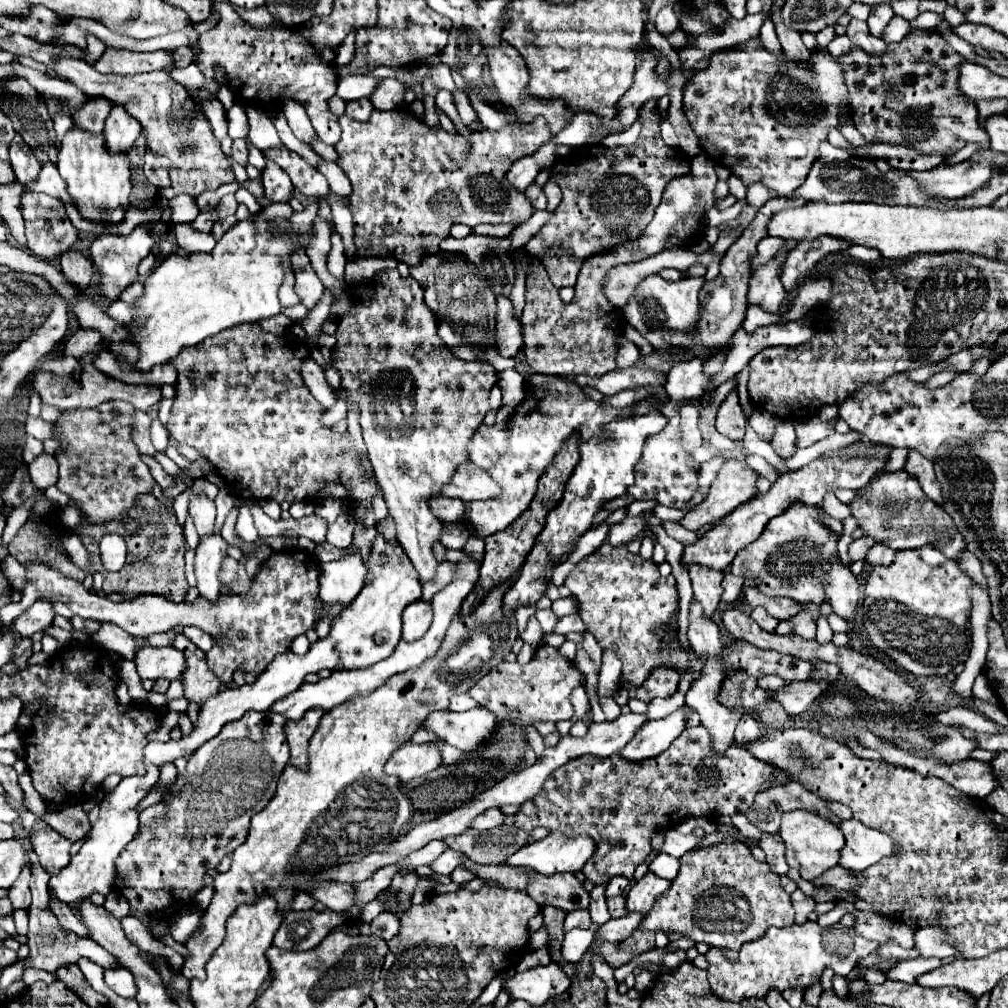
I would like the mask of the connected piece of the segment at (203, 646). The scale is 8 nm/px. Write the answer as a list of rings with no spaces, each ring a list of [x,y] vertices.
[[[186,626],[186,628],[184,628],[184,634],[186,634],[200,650],[204,650],[204,652],[208,652],[208,650],[212,648],[212,644],[214,644],[212,638],[210,638],[204,630],[198,630],[196,626]]]

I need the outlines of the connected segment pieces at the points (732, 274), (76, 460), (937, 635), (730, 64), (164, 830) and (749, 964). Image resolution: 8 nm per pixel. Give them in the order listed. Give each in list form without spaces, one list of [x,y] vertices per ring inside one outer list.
[[[772,198],[768,200],[756,214],[756,218],[752,220],[752,224],[742,232],[742,236],[728,248],[726,258],[722,262],[720,274],[706,282],[700,290],[700,302],[702,302],[702,318],[698,318],[698,334],[704,346],[712,348],[714,344],[726,344],[730,340],[730,336],[742,326],[744,318],[746,318],[746,290],[748,290],[748,280],[752,274],[752,260],[758,254],[756,246],[760,240],[768,238],[766,234],[766,224],[770,222],[772,214],[784,208],[798,208],[804,206],[808,200],[804,198]]]
[[[116,400],[116,402],[104,402],[94,410],[68,410],[56,422],[56,430],[60,434],[58,440],[66,446],[66,454],[58,456],[60,480],[56,486],[74,500],[74,504],[90,518],[90,522],[104,522],[118,518],[136,504],[138,494],[146,494],[152,490],[154,478],[150,476],[148,466],[142,462],[138,448],[130,440],[132,420],[134,420],[134,406]]]
[[[934,546],[896,552],[890,566],[872,568],[864,586],[864,628],[868,640],[876,650],[888,654],[900,668],[914,676],[946,676],[956,664],[966,662],[970,652],[970,584],[972,580],[958,568],[958,564],[934,550]]]
[[[756,38],[740,50],[712,54],[710,68],[690,80],[682,100],[702,152],[730,168],[746,186],[762,182],[778,196],[802,186],[812,162],[818,160],[820,142],[826,140],[822,134],[836,126],[836,114],[848,102],[842,66],[828,52],[814,52],[812,64],[814,70],[804,70],[778,60]]]
[[[270,710],[266,712],[246,712],[244,718],[230,722],[222,732],[200,746],[188,760],[184,774],[184,788],[180,794],[172,794],[166,802],[168,820],[156,820],[150,826],[138,830],[138,838],[122,850],[116,862],[116,882],[114,890],[120,892],[130,904],[130,916],[138,918],[148,930],[154,920],[170,920],[180,910],[192,904],[192,896],[204,888],[204,876],[216,870],[226,854],[232,854],[242,842],[250,828],[250,818],[258,810],[266,808],[266,802],[276,794],[276,782],[288,764],[290,750],[284,736],[286,720]]]
[[[806,922],[792,924],[788,928],[770,928],[762,938],[744,944],[736,960],[728,960],[722,950],[712,948],[706,954],[708,980],[712,992],[722,1000],[742,1002],[744,998],[764,998],[770,988],[808,988],[820,980],[826,968],[846,976],[852,968],[852,960],[856,960],[854,964],[858,966],[858,962],[874,954],[878,946],[878,942],[864,940],[854,932],[854,928],[846,928],[842,924],[822,928],[816,922]]]

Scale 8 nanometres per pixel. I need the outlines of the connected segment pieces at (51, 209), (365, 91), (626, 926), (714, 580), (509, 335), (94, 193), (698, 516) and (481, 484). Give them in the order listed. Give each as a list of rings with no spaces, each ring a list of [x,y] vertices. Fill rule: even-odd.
[[[46,194],[26,198],[22,202],[22,216],[26,222],[26,236],[32,238],[32,252],[42,252],[36,254],[38,258],[56,258],[64,254],[78,238],[76,228],[64,212],[64,204],[48,198]]]
[[[342,76],[338,80],[338,90],[336,96],[342,100],[354,100],[354,98],[362,98],[362,96],[370,96],[374,92],[374,86],[378,86],[382,82],[382,78],[376,76]]]
[[[628,914],[618,920],[608,920],[606,924],[602,924],[598,934],[610,942],[626,940],[640,926],[640,922],[642,922],[642,914]]]
[[[690,566],[690,578],[694,588],[694,598],[702,604],[704,614],[712,616],[724,594],[724,588],[722,588],[724,572],[710,570],[704,566]]]
[[[498,296],[496,312],[496,348],[500,356],[512,358],[522,348],[522,328],[512,316],[512,302],[506,296]]]
[[[72,126],[60,144],[58,170],[84,218],[100,220],[102,210],[114,210],[128,204],[128,196],[132,190],[130,160],[126,154],[108,154],[104,134],[90,134],[88,130]]]
[[[736,460],[724,462],[724,466],[720,468],[718,476],[714,478],[714,482],[712,482],[712,486],[710,486],[710,494],[708,494],[700,504],[696,504],[696,508],[688,510],[688,514],[684,516],[684,520],[682,520],[680,524],[682,524],[684,528],[688,528],[688,530],[698,532],[702,526],[712,524],[716,518],[722,518],[722,516],[730,514],[730,512],[736,510],[740,504],[750,502],[750,500],[758,494],[758,486],[756,486],[758,478],[760,478],[760,474],[758,474],[756,470],[752,470],[746,462],[736,462]]]
[[[464,462],[454,472],[454,478],[446,486],[442,486],[440,496],[446,498],[462,498],[466,504],[472,500],[486,500],[500,492],[498,484],[484,472],[480,466],[474,466],[472,462]]]

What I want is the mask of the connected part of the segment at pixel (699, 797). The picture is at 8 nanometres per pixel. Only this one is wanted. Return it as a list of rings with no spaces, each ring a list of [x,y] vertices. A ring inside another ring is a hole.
[[[698,726],[686,728],[672,742],[670,750],[662,752],[658,758],[646,758],[646,762],[626,762],[626,758],[618,758],[618,754],[608,758],[586,754],[570,760],[544,782],[536,798],[520,806],[520,810],[514,814],[514,826],[526,832],[532,832],[536,826],[544,826],[548,830],[560,830],[568,836],[588,834],[596,840],[596,852],[584,866],[584,876],[594,884],[606,884],[612,876],[626,876],[632,880],[634,870],[646,858],[646,844],[652,832],[670,830],[688,816],[712,816],[716,812],[732,816],[734,812],[746,812],[758,792],[770,786],[788,784],[792,780],[794,778],[790,778],[790,774],[784,774],[782,770],[756,760],[748,750],[736,744],[732,744],[724,754],[712,752],[710,734],[704,726]]]

